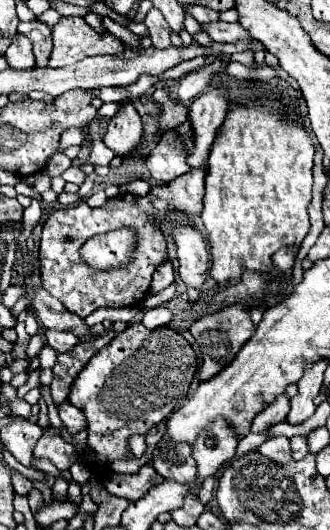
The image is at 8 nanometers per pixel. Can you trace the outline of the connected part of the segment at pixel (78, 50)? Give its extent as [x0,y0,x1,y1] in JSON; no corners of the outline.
[47,17,125,67]

